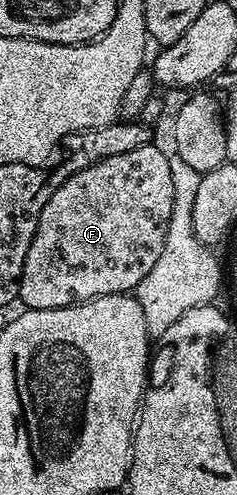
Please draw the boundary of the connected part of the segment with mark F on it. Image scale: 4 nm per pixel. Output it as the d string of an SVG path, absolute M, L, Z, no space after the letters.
M150 142L135 150L127 150L127 154L115 154L109 158L103 158L99 162L71 174L71 178L63 181L55 190L55 194L51 194L51 198L47 198L47 206L43 206L43 214L39 214L39 226L35 230L31 250L27 250L27 258L17 291L20 303L25 303L22 305L26 309L55 310L56 308L66 308L72 304L82 304L93 300L96 296L106 296L116 292L129 294L139 286L139 282L143 282L143 278L147 278L147 274L151 274L155 262L159 262L159 254L163 254L167 226L171 222L171 210L173 209L173 165L170 157L165 157L155 144Z

